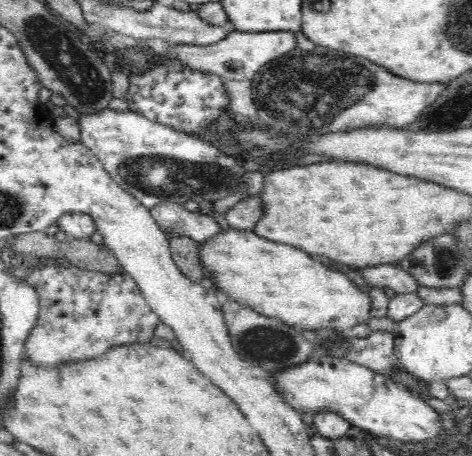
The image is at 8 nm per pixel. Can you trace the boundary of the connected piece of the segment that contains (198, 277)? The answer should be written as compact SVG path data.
M172 234L169 246L175 263L182 272L194 282L202 282L205 266L202 260L202 245L185 234Z

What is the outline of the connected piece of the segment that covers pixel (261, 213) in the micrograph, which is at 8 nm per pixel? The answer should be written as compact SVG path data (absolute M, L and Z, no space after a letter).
M260 194L248 196L246 200L239 201L226 214L226 219L234 229L253 231L256 225L266 216L266 203Z

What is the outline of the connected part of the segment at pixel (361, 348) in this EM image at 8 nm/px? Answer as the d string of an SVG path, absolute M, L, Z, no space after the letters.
M376 330L366 338L352 337L351 347L347 351L336 349L332 355L346 358L367 366L376 372L385 374L392 368L401 368L399 357L395 356L396 336L388 330Z

